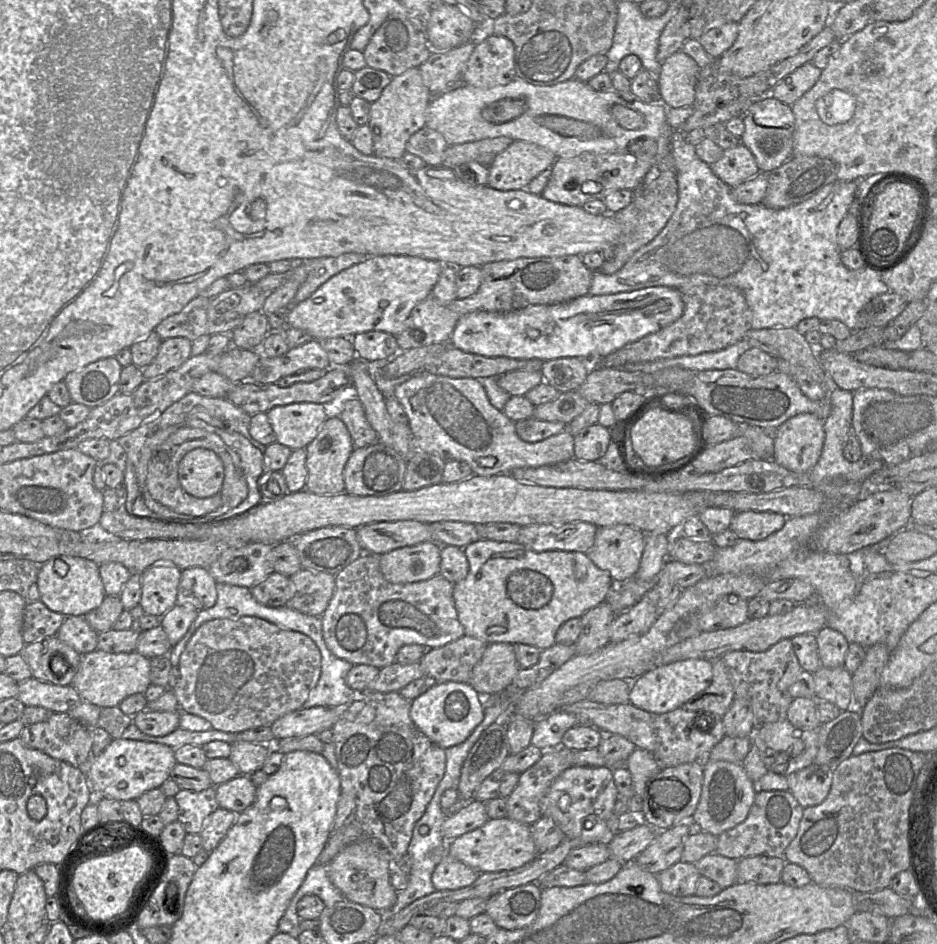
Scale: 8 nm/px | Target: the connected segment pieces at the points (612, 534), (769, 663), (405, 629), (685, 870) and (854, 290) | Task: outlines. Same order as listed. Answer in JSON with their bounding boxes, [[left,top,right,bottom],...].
[[586,525,646,583],[721,639,802,731],[321,554,465,670],[656,861,701,897],[588,127,890,331]]

